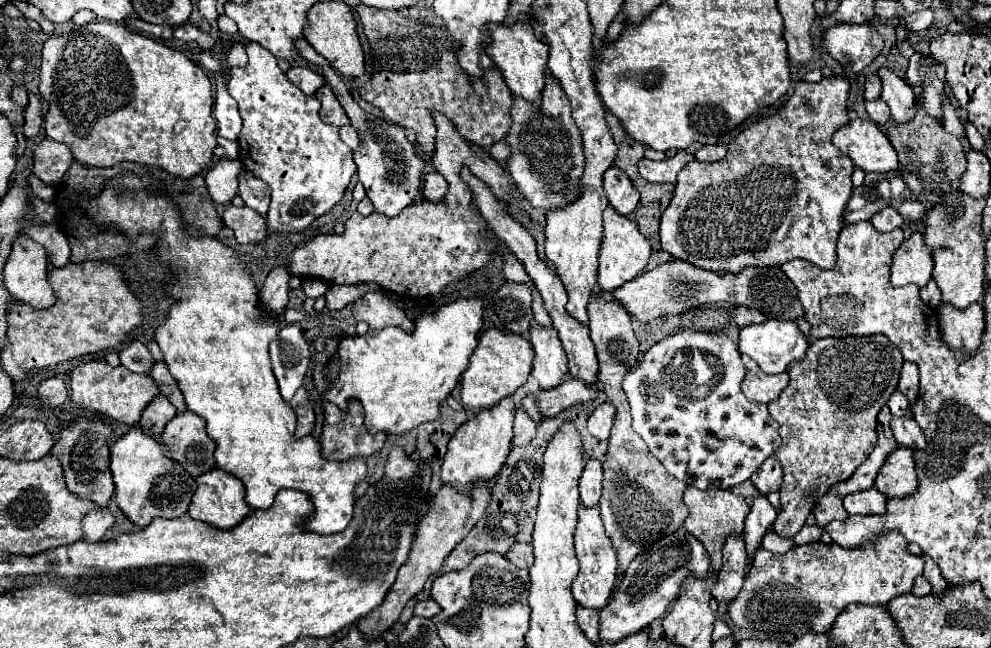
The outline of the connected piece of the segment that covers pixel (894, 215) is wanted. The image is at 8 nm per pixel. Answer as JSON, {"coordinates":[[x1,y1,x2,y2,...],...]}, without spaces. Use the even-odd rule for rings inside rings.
{"coordinates":[[884,208,880,212,876,212,872,218,870,218,870,224,878,230,878,232,892,232,894,228,900,228,904,224,902,216,894,210,894,208]]}

